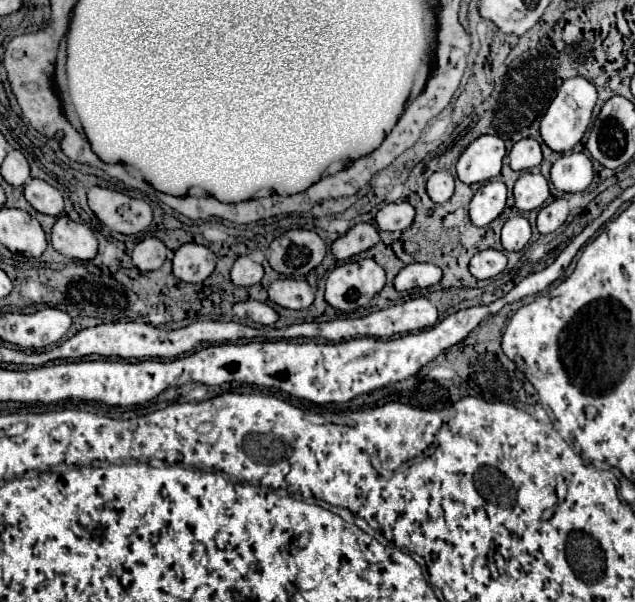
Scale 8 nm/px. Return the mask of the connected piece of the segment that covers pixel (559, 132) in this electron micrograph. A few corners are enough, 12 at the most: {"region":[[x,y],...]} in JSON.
{"region":[[565,80],[541,120],[553,152],[573,150],[591,122],[597,92]]}

